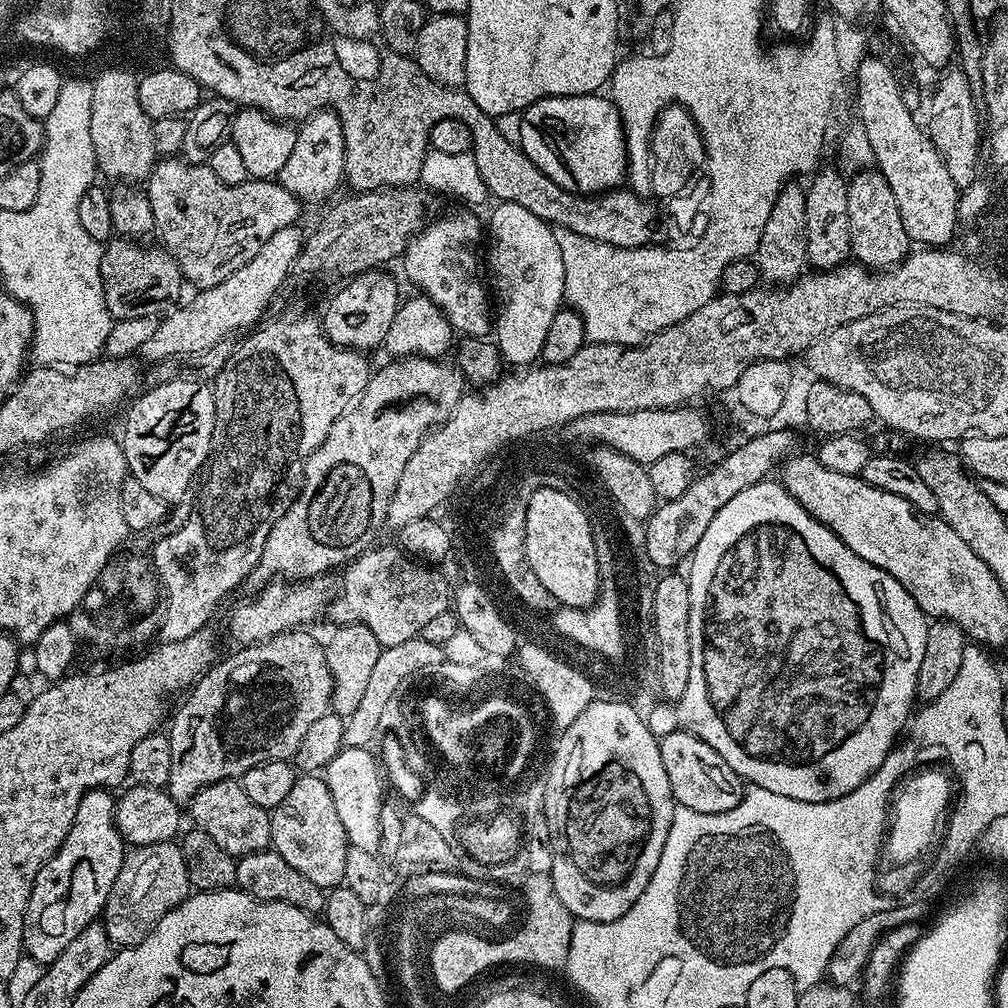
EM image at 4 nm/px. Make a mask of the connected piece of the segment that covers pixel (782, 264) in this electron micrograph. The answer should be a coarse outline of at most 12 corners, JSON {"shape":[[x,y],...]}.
{"shape":[[789,182],[754,253],[761,281],[805,275],[805,189]]}

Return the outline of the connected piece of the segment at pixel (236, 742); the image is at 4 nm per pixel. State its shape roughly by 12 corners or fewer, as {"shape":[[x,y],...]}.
{"shape":[[324,644],[213,663],[166,732],[166,791],[291,761],[330,711]]}

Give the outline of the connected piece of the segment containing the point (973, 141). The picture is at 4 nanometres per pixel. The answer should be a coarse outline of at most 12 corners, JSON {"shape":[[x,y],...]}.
{"shape":[[960,70],[932,92],[926,131],[960,190],[978,177],[982,120]]}

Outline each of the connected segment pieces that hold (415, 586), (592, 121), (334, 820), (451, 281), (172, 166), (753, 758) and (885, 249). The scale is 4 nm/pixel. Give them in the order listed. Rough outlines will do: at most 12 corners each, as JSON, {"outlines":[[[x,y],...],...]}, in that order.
{"outlines":[[[399,546],[361,551],[326,609],[381,648],[449,611],[435,567]],[[604,94],[547,96],[518,147],[581,196],[626,180],[628,143]],[[297,775],[271,847],[314,886],[341,887],[350,847],[326,782]],[[475,211],[425,223],[402,257],[409,282],[457,333],[493,331],[476,269]],[[164,158],[156,232],[197,289],[218,286],[300,216],[275,179],[226,186]],[[769,478],[686,568],[692,732],[749,785],[853,792],[930,620]],[[878,170],[847,190],[852,256],[895,267],[912,241]]]}

